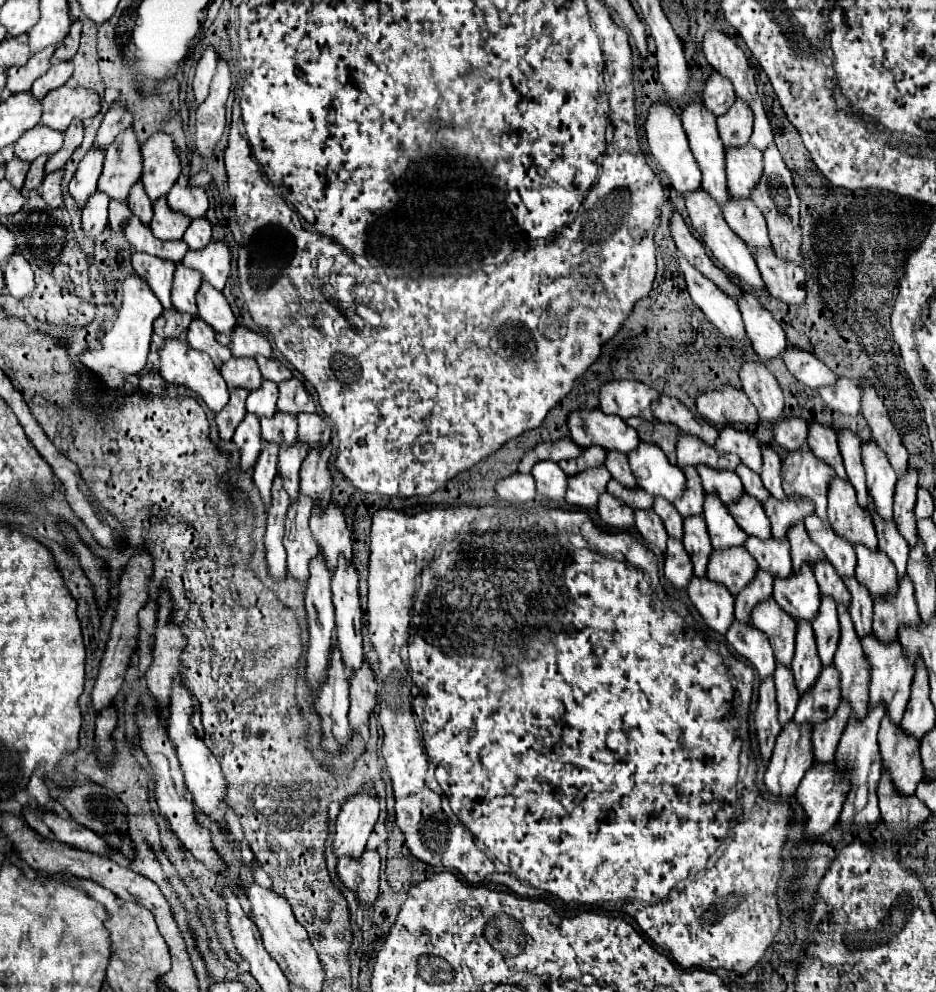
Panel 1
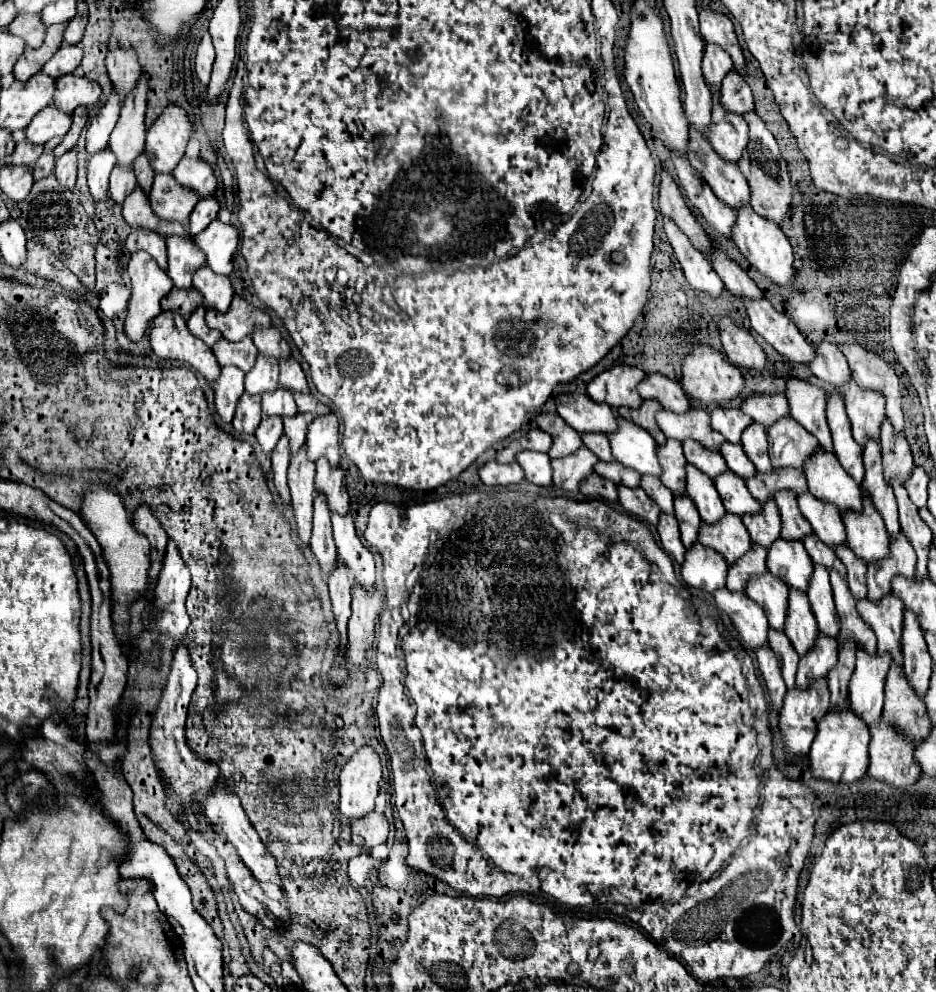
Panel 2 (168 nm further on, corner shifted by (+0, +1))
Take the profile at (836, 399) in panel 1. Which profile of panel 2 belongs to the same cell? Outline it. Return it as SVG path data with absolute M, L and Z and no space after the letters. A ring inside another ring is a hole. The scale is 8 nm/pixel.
M826 342L820 344L816 354L818 354L816 360L810 364L810 370L814 372L814 376L842 390L852 378L844 354L838 350L838 346L826 344Z

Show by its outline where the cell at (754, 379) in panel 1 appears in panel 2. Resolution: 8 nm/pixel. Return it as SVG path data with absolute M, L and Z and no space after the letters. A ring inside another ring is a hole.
M730 318L720 320L720 338L724 354L732 364L744 370L762 372L766 368L766 354L756 344L756 340L742 328L738 328Z

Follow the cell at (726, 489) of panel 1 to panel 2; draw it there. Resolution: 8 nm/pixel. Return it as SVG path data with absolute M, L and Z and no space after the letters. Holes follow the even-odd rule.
M684 440L684 456L686 460L696 466L700 472L704 472L706 476L710 476L712 480L724 472L728 472L728 464L722 458L720 452L714 450L706 450L702 448L702 444L694 442L694 440Z

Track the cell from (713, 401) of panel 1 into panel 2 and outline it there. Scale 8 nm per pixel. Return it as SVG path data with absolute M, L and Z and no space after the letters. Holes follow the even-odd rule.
M694 348L690 356L686 356L682 366L682 388L684 392L696 400L698 404L716 404L716 406L728 406L732 400L736 400L744 390L744 376L740 368L730 364L718 350L712 348Z

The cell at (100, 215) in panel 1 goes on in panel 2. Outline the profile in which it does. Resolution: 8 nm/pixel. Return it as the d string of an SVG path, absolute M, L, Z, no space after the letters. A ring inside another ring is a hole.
M106 148L102 154L92 156L88 162L88 188L96 204L108 196L108 178L114 164L116 162L110 148Z

